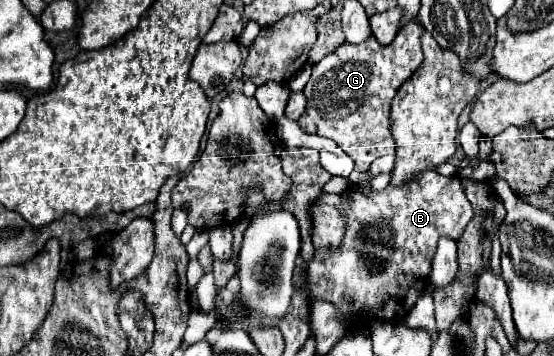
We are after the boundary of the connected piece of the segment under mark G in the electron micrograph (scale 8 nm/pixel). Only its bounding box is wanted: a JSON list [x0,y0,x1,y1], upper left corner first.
[297,22,421,172]

